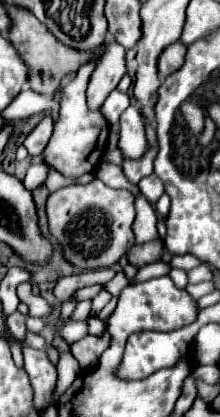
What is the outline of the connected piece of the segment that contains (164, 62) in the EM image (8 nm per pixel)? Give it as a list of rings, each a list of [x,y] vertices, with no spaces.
[[[175,41],[175,45],[169,45],[167,49],[163,49],[163,53],[159,55],[159,61],[157,61],[159,75],[167,77],[167,75],[171,75],[173,71],[177,71],[177,69],[183,65],[185,49],[187,49],[187,47],[185,47],[181,41]]]

